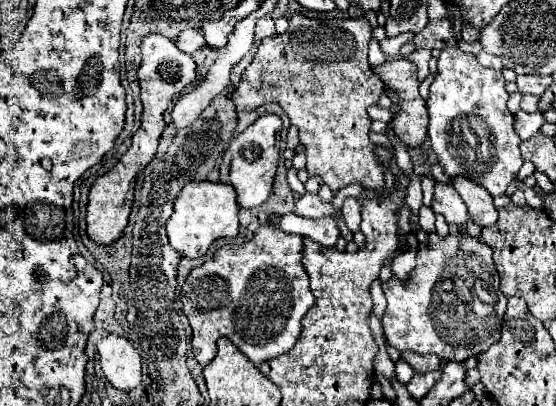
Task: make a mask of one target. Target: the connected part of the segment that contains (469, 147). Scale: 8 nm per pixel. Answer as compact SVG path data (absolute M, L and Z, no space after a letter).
M446 48L438 58L438 72L430 86L430 98L428 98L428 112L430 112L428 136L436 160L444 168L444 174L450 180L456 180L456 176L472 176L472 180L476 180L476 184L486 188L490 196L504 194L506 188L512 182L516 182L516 174L524 164L524 158L520 156L522 140L514 130L514 114L506 108L508 92L504 90L504 84L506 84L504 76L496 70L480 66L476 56L466 54L460 48Z

